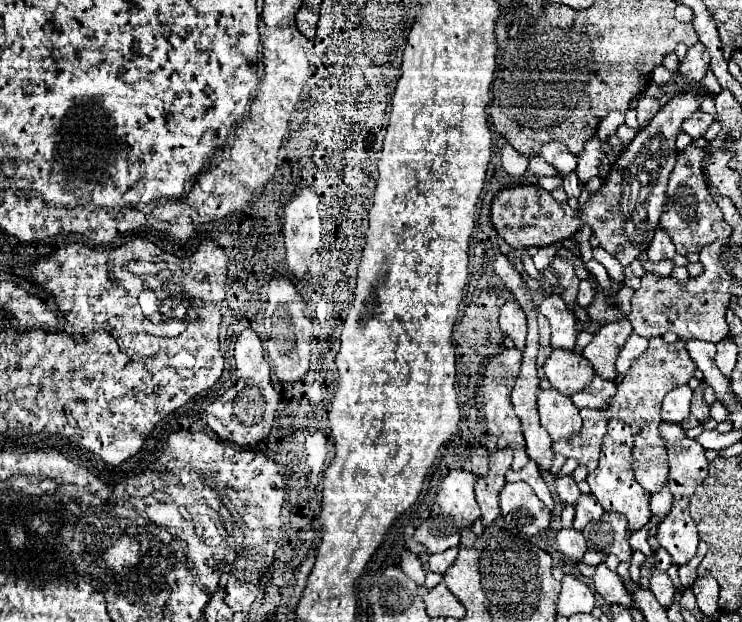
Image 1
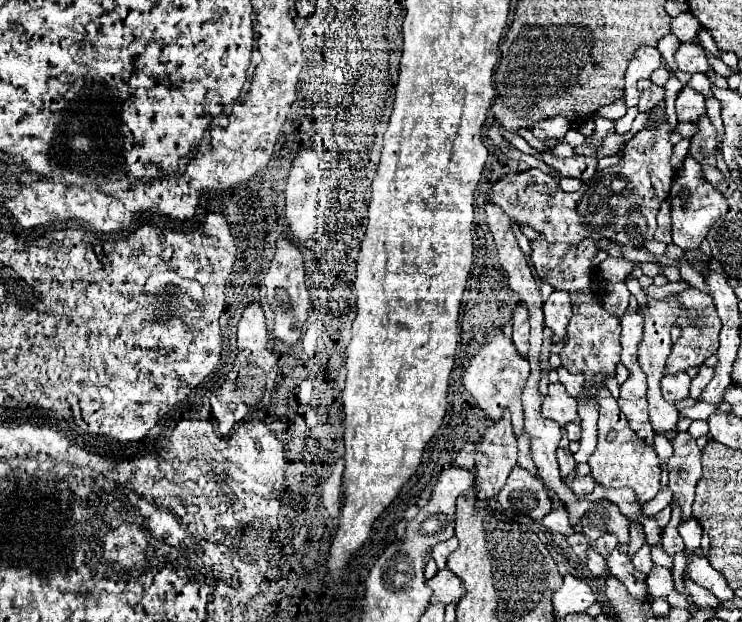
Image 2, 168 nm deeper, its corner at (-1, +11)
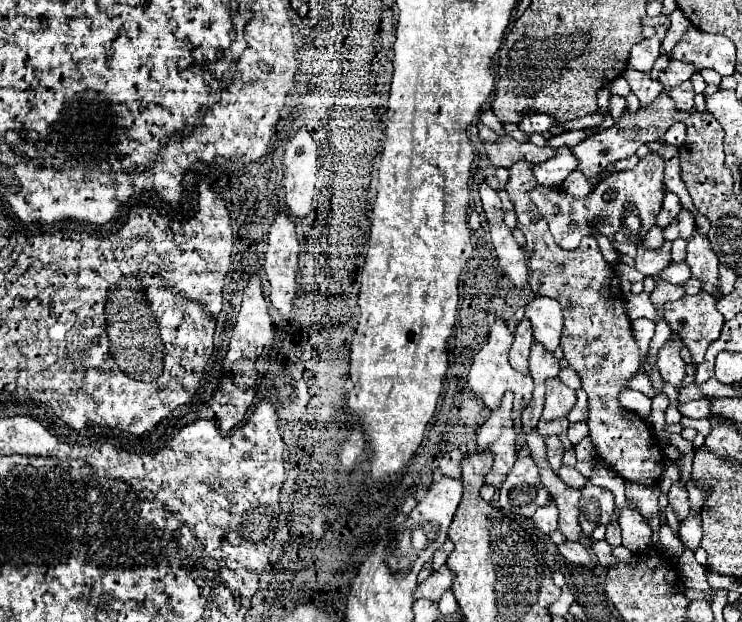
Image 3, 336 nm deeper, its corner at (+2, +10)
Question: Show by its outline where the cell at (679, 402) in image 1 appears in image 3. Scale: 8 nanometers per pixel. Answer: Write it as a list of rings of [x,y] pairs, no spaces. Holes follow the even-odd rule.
[[[667,340],[667,344],[659,350],[659,360],[657,360],[659,372],[663,376],[665,382],[673,384],[675,388],[683,386],[683,378],[685,378],[685,360],[679,356],[679,348],[677,342]]]

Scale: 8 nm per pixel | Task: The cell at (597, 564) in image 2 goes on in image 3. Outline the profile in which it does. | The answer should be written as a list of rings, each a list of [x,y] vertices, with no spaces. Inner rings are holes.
[[[579,540],[565,542],[565,558],[569,558],[575,564],[581,564],[581,566],[591,566],[591,554],[589,554],[587,546]]]

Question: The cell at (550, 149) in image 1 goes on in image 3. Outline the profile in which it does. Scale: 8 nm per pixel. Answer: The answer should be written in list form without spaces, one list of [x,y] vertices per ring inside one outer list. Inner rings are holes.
[[[531,114],[519,122],[519,128],[525,134],[549,134],[551,126],[557,126],[557,124],[563,124],[563,122],[549,114]]]

